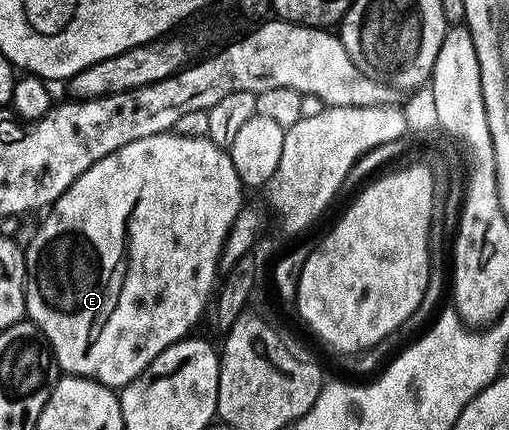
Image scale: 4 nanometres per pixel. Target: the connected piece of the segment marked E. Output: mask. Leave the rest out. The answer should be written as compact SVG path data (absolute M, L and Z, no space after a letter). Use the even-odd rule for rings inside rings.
M174 132L145 136L145 140L133 140L133 144L125 144L125 148L117 148L117 152L94 162L56 202L51 203L49 209L42 215L43 223L36 228L31 243L25 246L23 255L25 314L43 335L43 340L47 343L58 369L60 366L63 369L62 373L67 376L92 378L94 382L100 382L103 386L122 388L128 386L165 348L188 337L194 331L191 329L198 324L199 317L206 310L208 313L209 303L216 293L217 279L221 274L219 257L226 237L233 228L233 222L245 203L243 193L245 187L237 176L237 170L233 168L230 153L206 137L181 136Z

